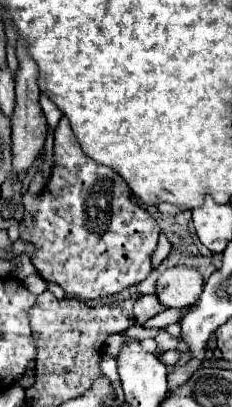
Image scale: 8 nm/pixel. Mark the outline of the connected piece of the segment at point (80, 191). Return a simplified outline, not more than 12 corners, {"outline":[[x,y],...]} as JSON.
{"outline":[[67,116],[19,240],[81,300],[151,274],[155,218]]}

